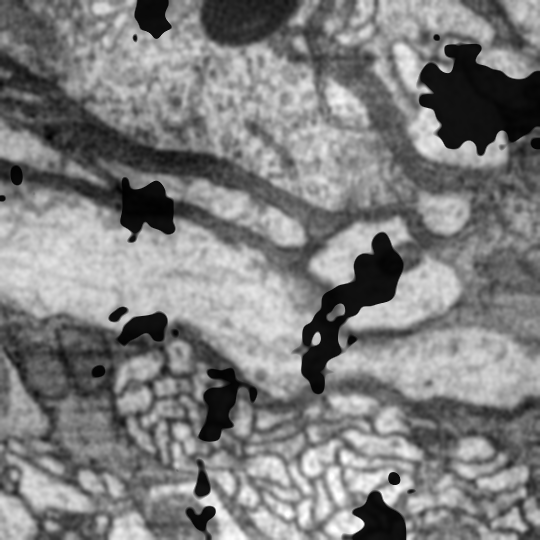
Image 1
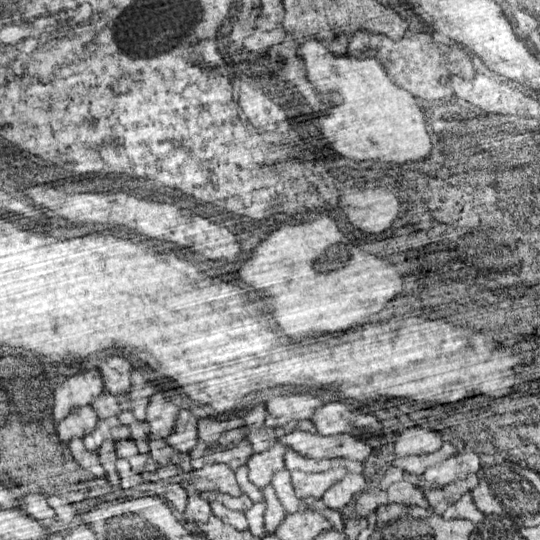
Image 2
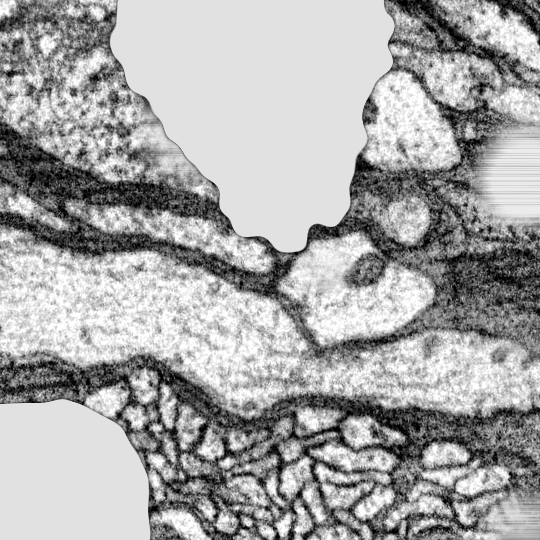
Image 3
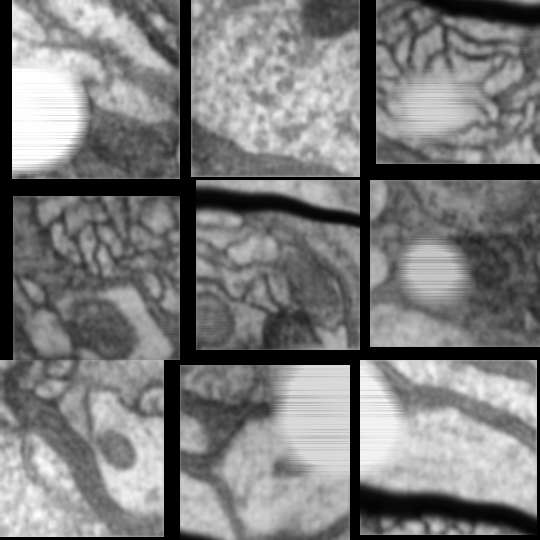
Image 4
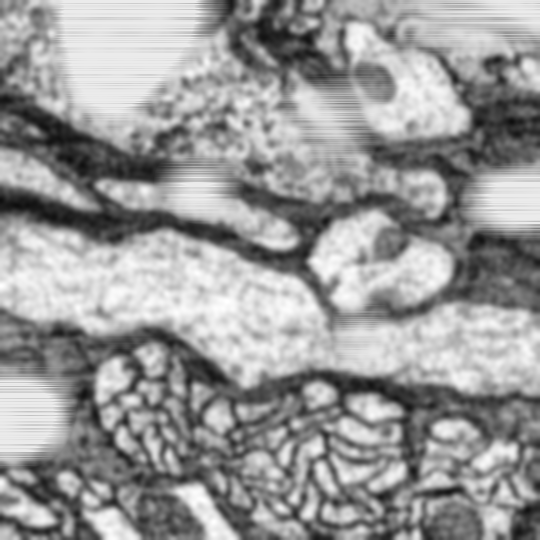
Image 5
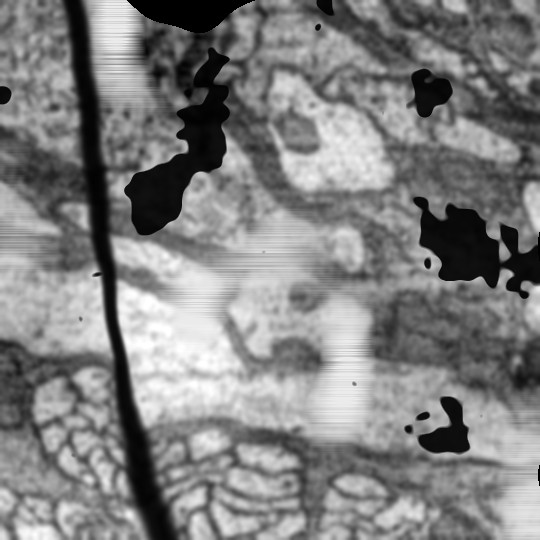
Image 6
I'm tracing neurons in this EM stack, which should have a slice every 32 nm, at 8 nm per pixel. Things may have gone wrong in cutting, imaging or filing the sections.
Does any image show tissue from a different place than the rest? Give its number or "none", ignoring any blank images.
none

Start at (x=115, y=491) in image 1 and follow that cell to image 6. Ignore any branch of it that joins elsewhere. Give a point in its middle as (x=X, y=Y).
(x=40, y=506)

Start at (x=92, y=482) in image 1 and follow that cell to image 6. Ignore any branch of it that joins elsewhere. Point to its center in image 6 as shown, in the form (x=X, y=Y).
(x=4, y=500)

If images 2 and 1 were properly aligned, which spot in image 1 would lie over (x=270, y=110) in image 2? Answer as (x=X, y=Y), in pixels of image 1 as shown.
(x=353, y=105)

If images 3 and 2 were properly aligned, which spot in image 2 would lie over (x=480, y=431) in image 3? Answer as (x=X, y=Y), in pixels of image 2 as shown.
(x=449, y=418)

